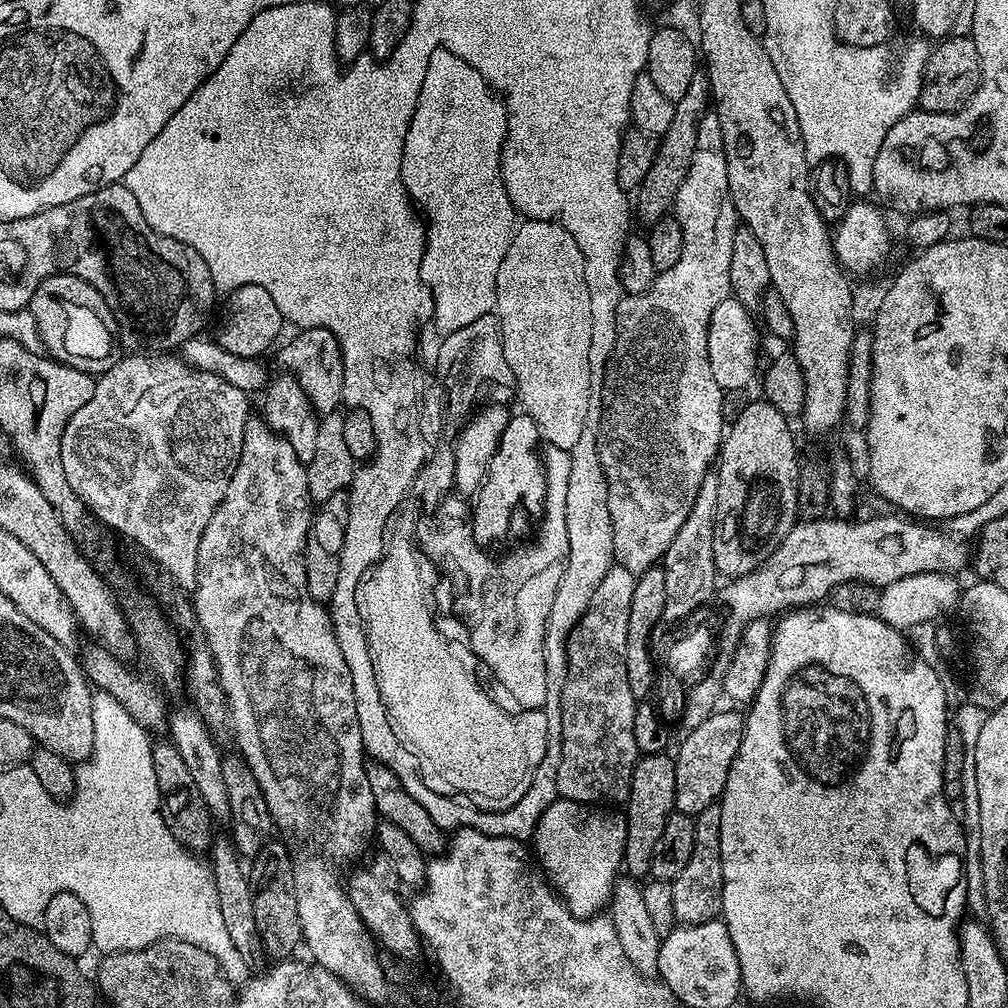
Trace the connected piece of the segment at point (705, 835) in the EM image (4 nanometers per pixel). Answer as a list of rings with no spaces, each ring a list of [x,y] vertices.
[[[719,803],[706,806],[694,817],[694,848],[682,874],[671,881],[674,894],[674,914],[680,924],[701,924],[717,919],[721,915],[722,886],[722,810]]]

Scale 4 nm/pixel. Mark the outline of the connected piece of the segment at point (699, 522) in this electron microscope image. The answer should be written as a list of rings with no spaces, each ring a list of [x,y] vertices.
[[[705,482],[694,498],[688,516],[674,534],[674,540],[664,552],[662,567],[666,574],[666,606],[664,620],[685,621],[692,611],[711,600],[718,588],[718,573],[714,566],[714,526],[716,525],[716,485]]]

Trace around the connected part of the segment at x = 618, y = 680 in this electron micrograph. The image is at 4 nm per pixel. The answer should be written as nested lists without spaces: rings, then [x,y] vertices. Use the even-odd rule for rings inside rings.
[[[613,563],[611,570],[598,582],[598,590],[594,590],[594,598],[590,606],[580,615],[580,620],[574,625],[567,640],[567,669],[565,685],[561,692],[561,762],[558,767],[558,797],[565,800],[573,800],[579,804],[594,804],[597,806],[607,805],[607,800],[627,801],[630,782],[632,781],[632,771],[636,765],[638,757],[641,755],[638,746],[634,742],[634,714],[638,697],[630,690],[630,678],[626,678],[626,626],[630,626],[630,598],[634,596],[634,586],[636,585],[637,573],[626,570],[622,565]]]

